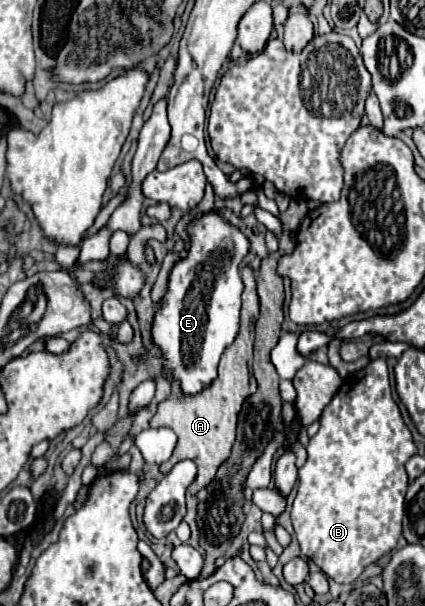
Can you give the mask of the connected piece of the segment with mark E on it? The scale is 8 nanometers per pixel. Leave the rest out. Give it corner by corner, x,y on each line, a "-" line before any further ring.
217,211
195,219
189,225
189,235
191,235
191,247
187,251
187,259
177,261
169,279
169,291
163,299
161,309
155,315
153,341
155,345
159,345
163,359
167,361
167,367
173,373
173,379
181,381
183,393
197,395
217,377
219,357
225,351
225,347
233,343
239,331
239,309
241,309
241,293
243,293
239,263
249,251
249,241
239,229
223,221
223,217

